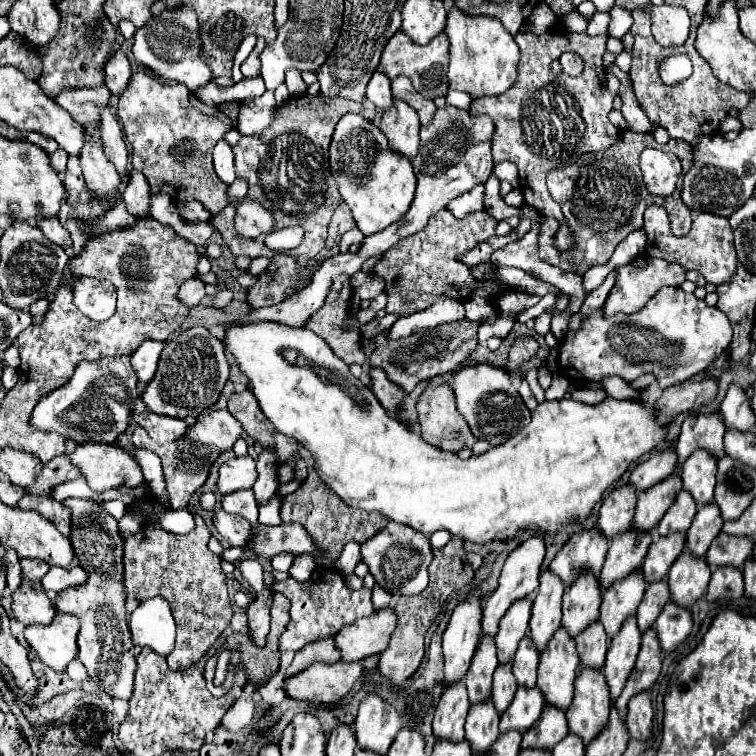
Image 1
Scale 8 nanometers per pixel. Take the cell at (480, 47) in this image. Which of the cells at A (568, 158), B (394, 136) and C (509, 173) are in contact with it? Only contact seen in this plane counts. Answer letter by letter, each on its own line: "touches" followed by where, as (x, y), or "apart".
A: touches (516, 74)
B: apart
C: apart

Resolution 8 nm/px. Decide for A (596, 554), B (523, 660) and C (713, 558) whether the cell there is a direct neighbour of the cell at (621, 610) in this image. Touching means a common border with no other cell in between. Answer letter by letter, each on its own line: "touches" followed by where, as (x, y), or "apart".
A: apart
B: apart
C: apart

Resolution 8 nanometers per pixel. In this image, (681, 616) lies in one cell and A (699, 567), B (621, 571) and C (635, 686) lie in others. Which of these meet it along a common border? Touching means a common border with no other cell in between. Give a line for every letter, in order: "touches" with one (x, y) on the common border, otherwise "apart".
A: touches (679, 605)
B: apart
C: touches (658, 640)

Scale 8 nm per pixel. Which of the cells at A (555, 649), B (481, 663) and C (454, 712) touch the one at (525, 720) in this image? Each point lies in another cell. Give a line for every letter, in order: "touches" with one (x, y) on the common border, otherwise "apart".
A: touches (541, 694)
B: apart
C: apart

